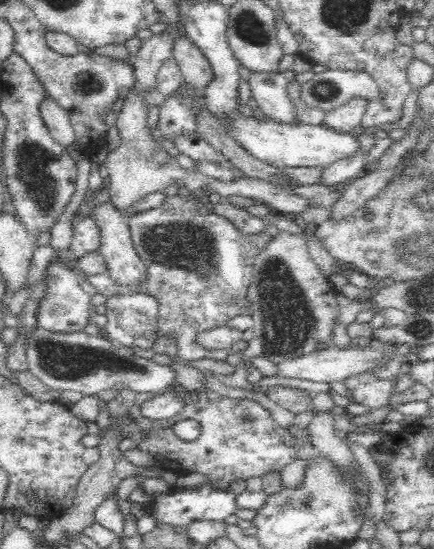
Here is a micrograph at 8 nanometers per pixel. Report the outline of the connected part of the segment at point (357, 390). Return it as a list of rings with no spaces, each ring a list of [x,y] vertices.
[[[370,373],[346,380],[345,386],[351,391],[357,403],[378,409],[388,403],[389,396],[395,392],[398,382],[398,379],[378,381],[373,378],[373,373]]]

